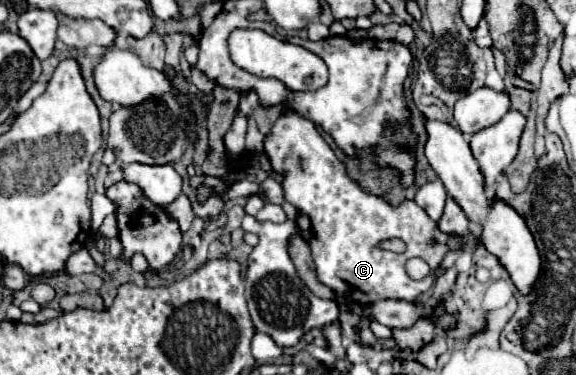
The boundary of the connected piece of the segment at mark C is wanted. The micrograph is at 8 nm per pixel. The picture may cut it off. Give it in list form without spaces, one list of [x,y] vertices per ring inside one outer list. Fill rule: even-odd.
[[[291,109],[265,135],[263,151],[273,163],[275,173],[283,177],[285,199],[299,211],[297,229],[311,249],[319,283],[361,307],[381,299],[415,301],[433,287],[441,261],[449,251],[447,239],[451,235],[439,231],[437,223],[415,201],[403,201],[395,207],[383,197],[367,193],[347,175],[345,163],[337,159],[317,127]],[[391,237],[405,241],[403,253],[377,249],[379,241]],[[411,257],[421,257],[429,263],[431,273],[425,279],[413,281],[407,275],[405,263]]]

